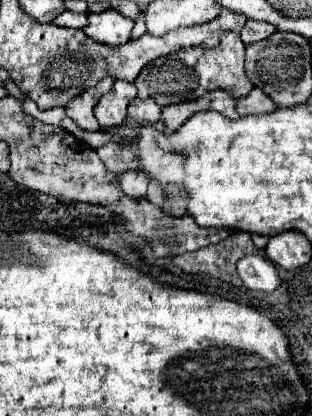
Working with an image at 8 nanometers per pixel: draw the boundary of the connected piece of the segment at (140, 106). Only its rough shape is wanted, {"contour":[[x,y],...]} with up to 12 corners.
{"contour":[[136,96],[128,116],[152,124],[160,120],[162,106],[156,100]]}

